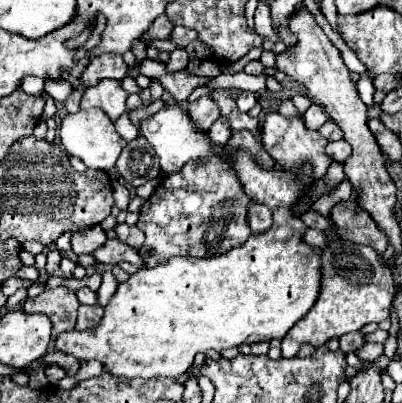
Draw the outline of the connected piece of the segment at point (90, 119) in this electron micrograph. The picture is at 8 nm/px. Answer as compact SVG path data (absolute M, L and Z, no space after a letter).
M100 108L78 110L76 114L68 114L60 124L60 142L68 152L68 156L80 158L84 164L88 164L88 168L94 168L94 170L112 168L122 148L126 146L126 140L114 130L114 122Z

